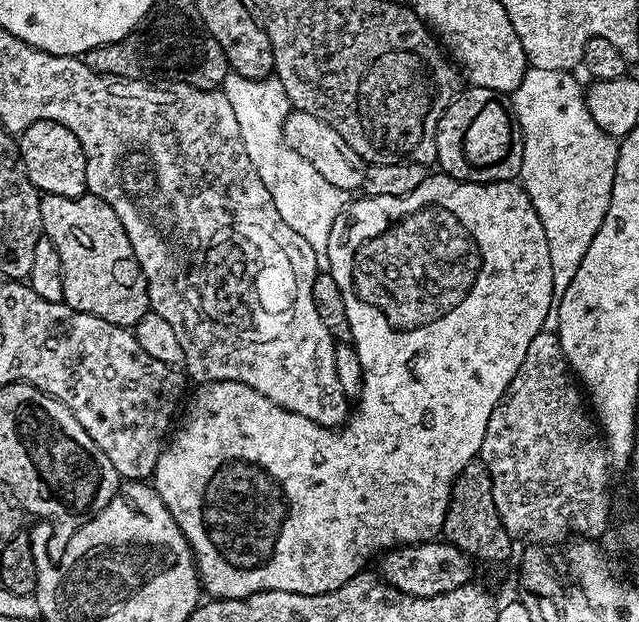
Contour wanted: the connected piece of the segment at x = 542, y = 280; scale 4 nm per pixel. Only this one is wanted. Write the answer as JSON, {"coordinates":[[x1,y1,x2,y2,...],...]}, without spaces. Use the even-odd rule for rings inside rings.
{"coordinates":[[444,174,436,175,426,175,422,184,402,196,365,194,362,195,362,200,350,199,331,226,323,256,327,261,327,271,335,272,331,274,331,278,335,278,335,286,339,286,347,332,353,335,351,343,361,367,361,387,356,397,357,413,354,416,352,413,340,426,317,424,314,420,281,408,271,402,271,398,259,394,259,390,243,382,230,380,198,383,194,387,197,389,194,390,189,405,188,400,184,405,183,415,171,439,161,449,161,457,151,477,151,488,185,535,185,541,193,551,193,563,197,566,200,587,204,591,206,588,210,597,218,600,238,600,256,592,322,596,324,592,334,592,348,580,354,579,364,569,361,567,382,550,432,541,441,532,451,486,459,470,463,470,463,466,467,466,472,460,478,459,491,410,495,410,511,378,515,378,519,366,523,364,527,346,531,346,531,338,535,338,535,334,539,334,546,327,545,319,548,316,550,319,551,309,555,304,555,289,547,234,531,198,520,183,504,180,498,184,465,184,462,180],[361,252,375,252,371,272,363,272,363,268,357,268,355,262,363,262]]}

